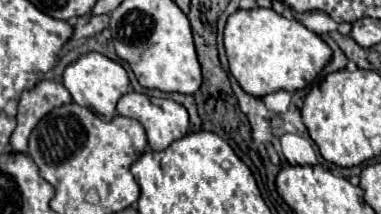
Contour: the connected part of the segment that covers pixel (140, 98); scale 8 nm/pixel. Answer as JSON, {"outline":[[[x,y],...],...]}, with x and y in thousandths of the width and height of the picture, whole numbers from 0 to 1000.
{"outline":[[[331,435],[310,491],[310,537],[373,575],[388,631],[388,678],[404,706],[430,706],[451,659],[493,621],[493,519],[451,463],[409,463],[378,435]]]}

